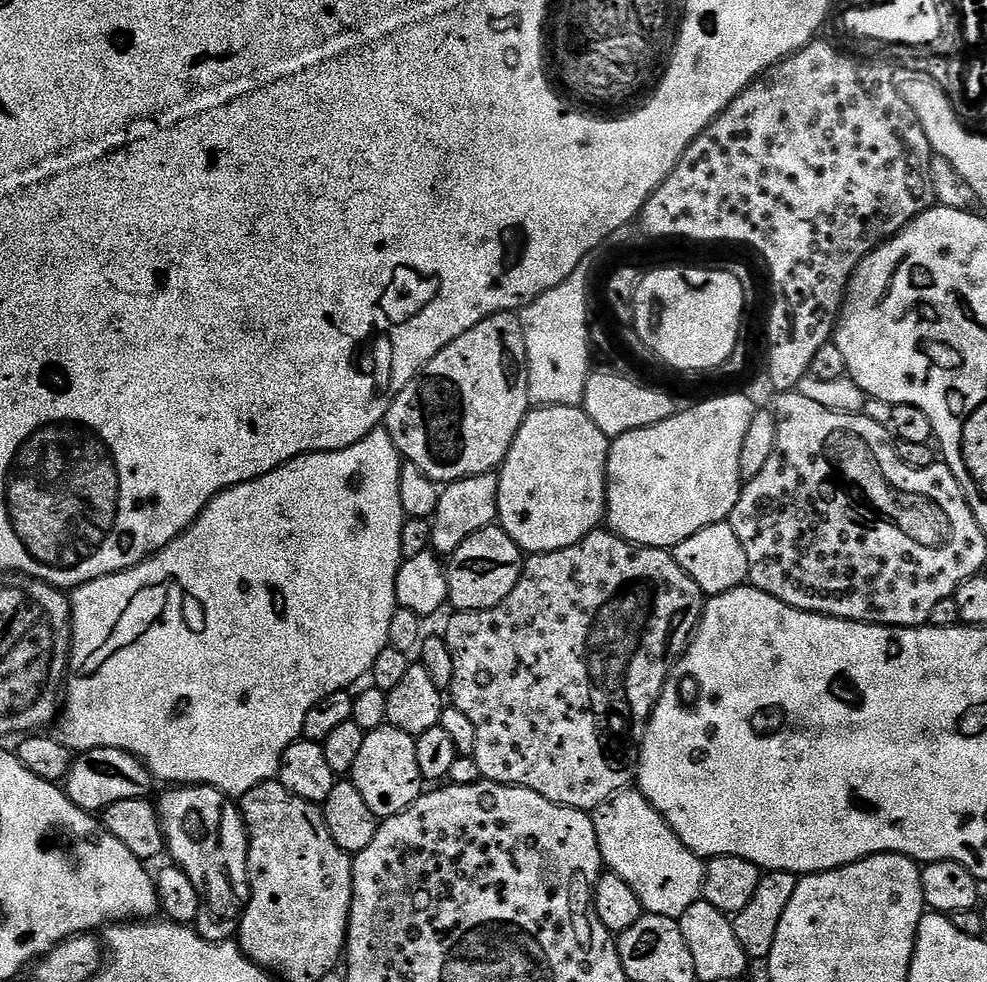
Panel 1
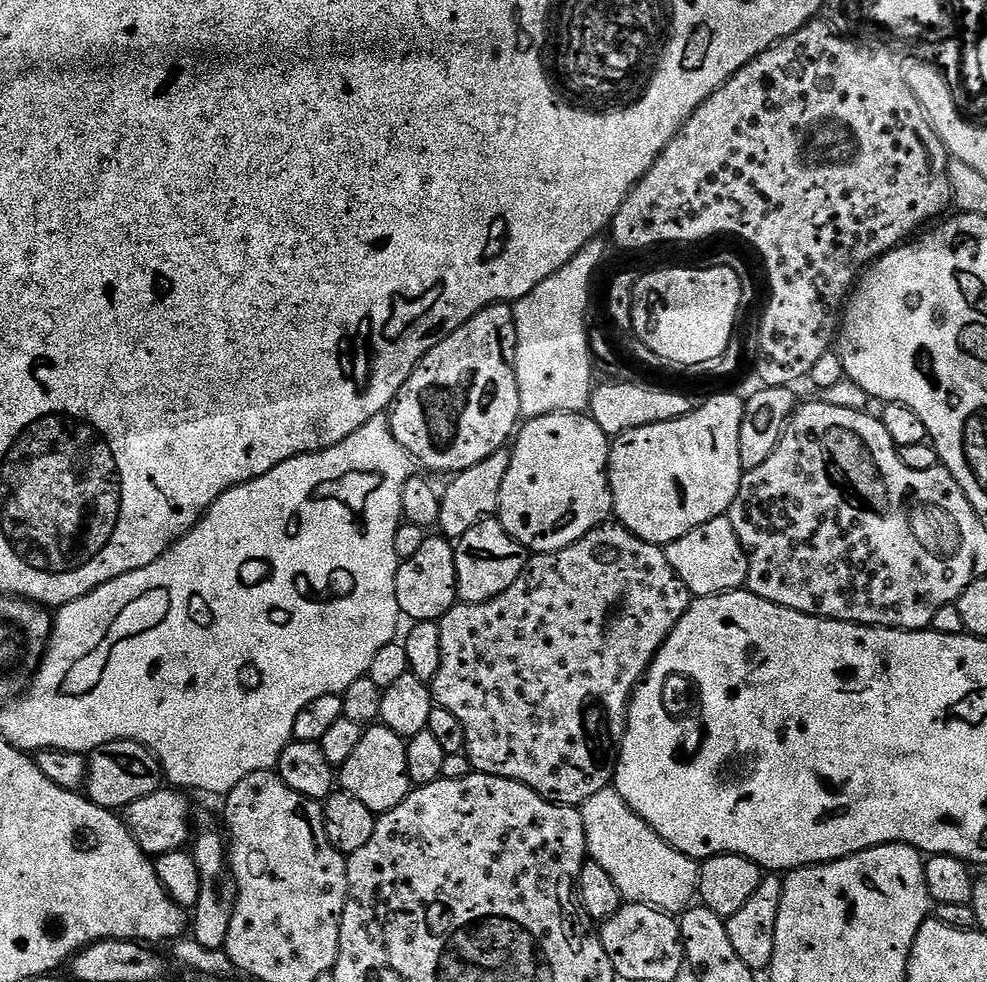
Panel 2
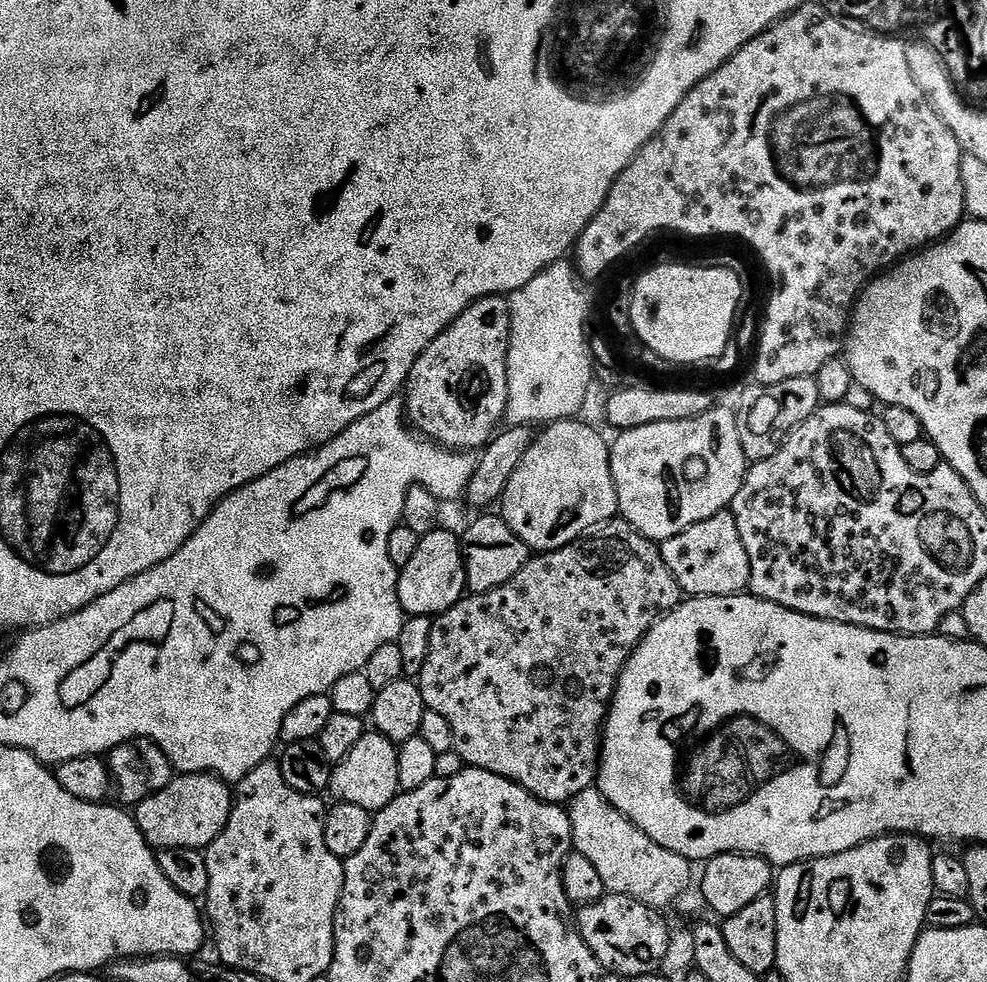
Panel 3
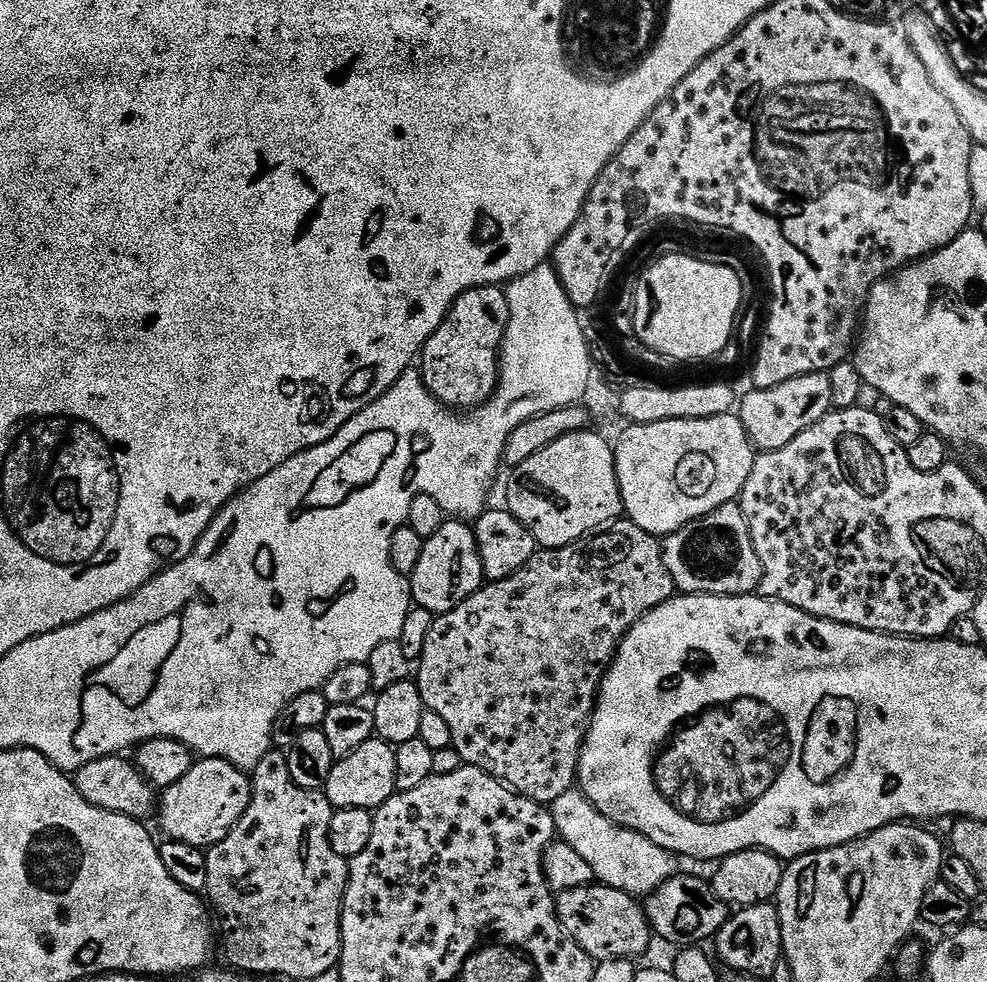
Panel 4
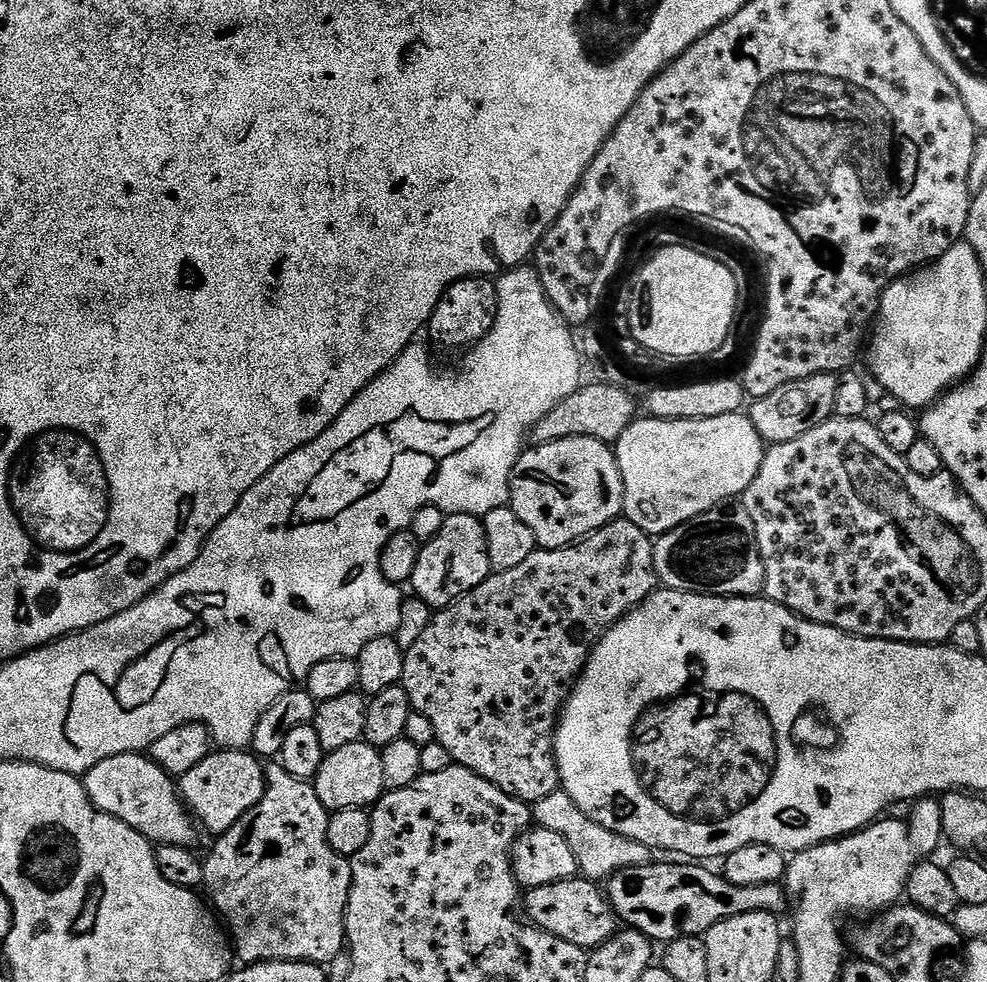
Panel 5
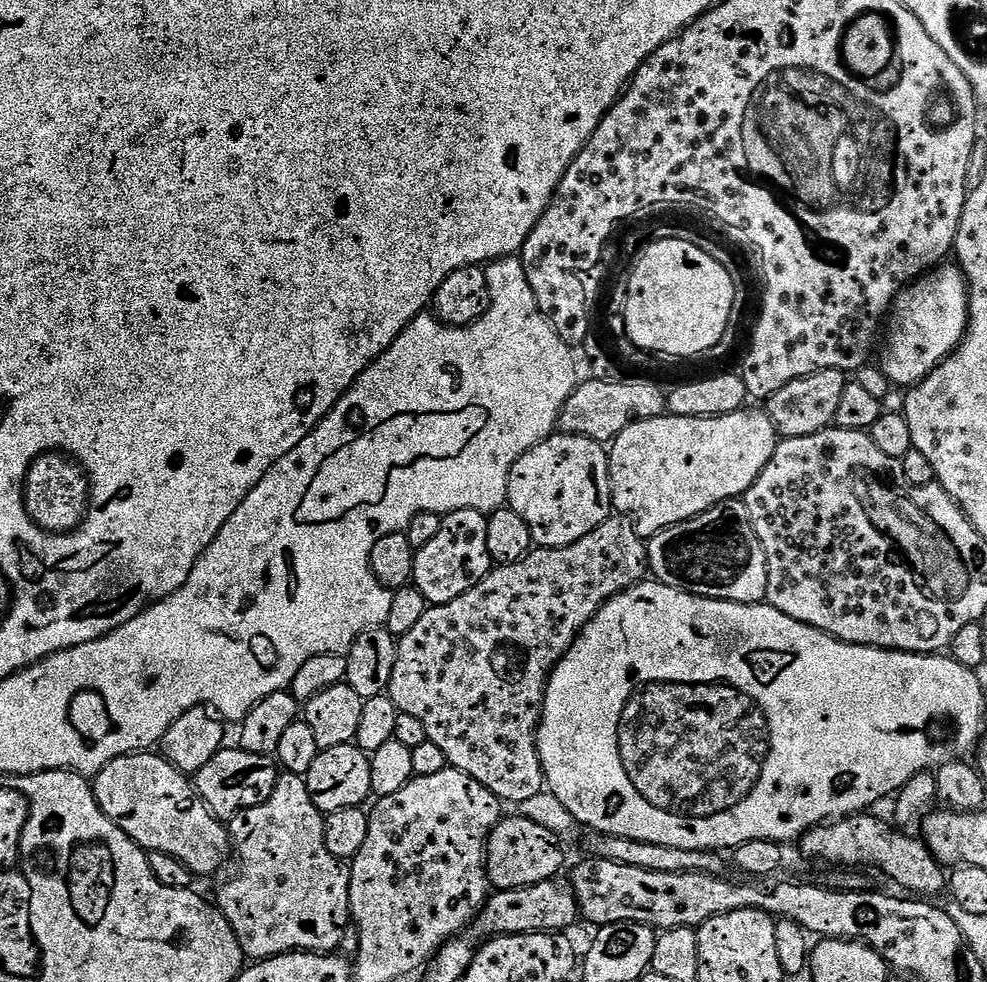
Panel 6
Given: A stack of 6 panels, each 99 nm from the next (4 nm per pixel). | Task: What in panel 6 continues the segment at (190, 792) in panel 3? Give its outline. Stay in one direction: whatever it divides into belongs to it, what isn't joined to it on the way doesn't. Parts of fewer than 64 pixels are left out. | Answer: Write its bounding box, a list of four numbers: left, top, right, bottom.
[194,746,281,822]

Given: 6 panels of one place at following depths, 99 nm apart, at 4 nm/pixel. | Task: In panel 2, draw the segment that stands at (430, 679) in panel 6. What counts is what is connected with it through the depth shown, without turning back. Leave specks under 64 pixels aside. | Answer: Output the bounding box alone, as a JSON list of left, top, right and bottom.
[430,522,693,804]

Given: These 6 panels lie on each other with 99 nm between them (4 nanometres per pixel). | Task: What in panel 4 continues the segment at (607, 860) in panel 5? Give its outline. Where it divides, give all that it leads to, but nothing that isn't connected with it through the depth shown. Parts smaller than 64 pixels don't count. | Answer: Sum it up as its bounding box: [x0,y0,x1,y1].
[550,786,677,898]

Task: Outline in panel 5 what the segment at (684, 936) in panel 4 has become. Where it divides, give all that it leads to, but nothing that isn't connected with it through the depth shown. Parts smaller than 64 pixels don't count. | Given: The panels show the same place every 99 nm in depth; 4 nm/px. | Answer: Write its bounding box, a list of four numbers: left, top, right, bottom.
[606,862,790,942]

